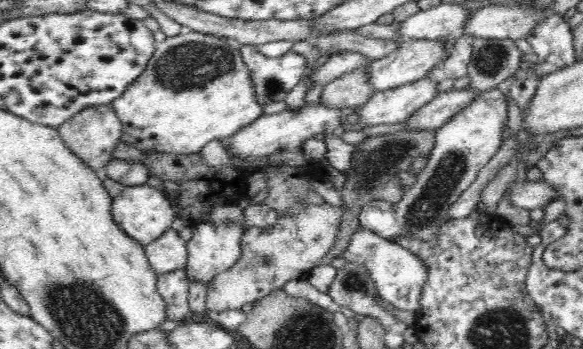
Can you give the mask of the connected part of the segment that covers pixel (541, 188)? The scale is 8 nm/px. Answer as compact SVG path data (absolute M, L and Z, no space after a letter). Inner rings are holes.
M524 181L512 183L505 193L512 205L518 208L534 209L550 204L553 200L558 200L558 193L554 191L548 181Z

